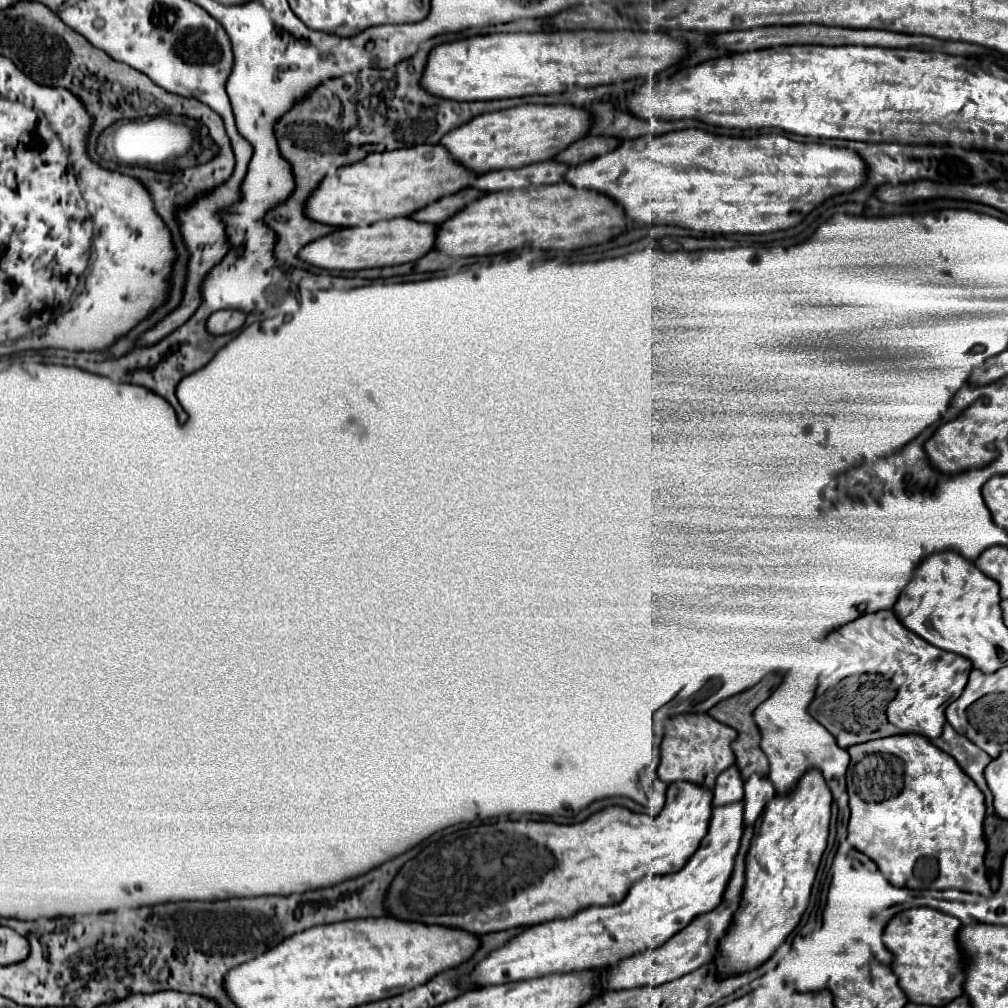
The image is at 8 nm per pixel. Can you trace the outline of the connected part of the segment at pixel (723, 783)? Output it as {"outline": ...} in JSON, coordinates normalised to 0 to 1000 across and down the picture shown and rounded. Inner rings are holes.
{"outline":[[[731,761],[717,765],[707,783],[707,801],[725,799],[735,793],[737,793],[737,775],[733,771]]]}

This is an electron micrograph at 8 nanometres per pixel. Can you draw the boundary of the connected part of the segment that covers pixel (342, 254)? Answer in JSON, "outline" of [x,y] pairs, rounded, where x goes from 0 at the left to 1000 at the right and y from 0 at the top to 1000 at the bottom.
{"outline":[[[394,215],[394,217],[386,217],[386,219],[376,219],[370,223],[334,227],[334,229],[326,231],[324,235],[305,241],[303,247],[297,247],[295,255],[299,259],[305,259],[307,263],[326,267],[326,269],[330,269],[330,267],[356,269],[356,267],[368,267],[368,265],[398,263],[398,261],[412,259],[412,257],[420,255],[424,249],[428,249],[430,233],[432,233],[432,223],[414,221],[404,215]]]}

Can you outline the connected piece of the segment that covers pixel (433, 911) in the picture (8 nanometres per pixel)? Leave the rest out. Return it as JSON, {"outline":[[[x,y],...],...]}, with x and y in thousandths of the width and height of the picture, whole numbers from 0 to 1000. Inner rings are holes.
{"outline":[[[666,777],[662,779],[658,805],[650,811],[605,800],[568,818],[497,813],[493,816],[461,820],[426,836],[414,850],[406,852],[388,874],[380,900],[386,910],[396,914],[459,922],[471,928],[566,910],[566,906],[584,898],[608,898],[618,894],[624,878],[640,868],[674,864],[699,830],[703,813],[705,785],[688,777]]]}

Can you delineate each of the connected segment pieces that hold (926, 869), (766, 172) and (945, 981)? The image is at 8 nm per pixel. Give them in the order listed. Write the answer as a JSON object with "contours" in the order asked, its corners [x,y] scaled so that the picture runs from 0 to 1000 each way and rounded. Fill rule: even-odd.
{"contours":[[[[886,729],[878,733],[868,733],[860,737],[852,737],[840,743],[844,749],[844,757],[840,763],[840,787],[842,787],[842,803],[844,803],[844,813],[842,813],[842,828],[840,834],[854,846],[858,846],[864,854],[870,856],[872,864],[880,870],[882,876],[888,880],[900,880],[900,882],[951,882],[951,884],[961,884],[961,886],[971,886],[975,890],[983,890],[983,878],[979,872],[979,862],[977,862],[977,844],[979,844],[979,834],[977,834],[977,824],[975,824],[975,814],[977,814],[977,791],[971,787],[971,781],[936,747],[930,743],[926,737],[912,729]]],[[[678,128],[618,140],[612,148],[566,166],[561,174],[561,182],[572,188],[590,188],[606,195],[628,221],[670,223],[703,231],[765,231],[791,223],[797,217],[797,203],[801,213],[820,195],[852,186],[856,176],[858,162],[844,148],[814,142],[789,142],[773,132],[739,138]]],[[[906,900],[890,906],[876,924],[876,936],[886,945],[884,961],[892,971],[892,979],[904,995],[936,999],[955,985],[953,945],[947,928],[953,914],[924,900]]]]}

